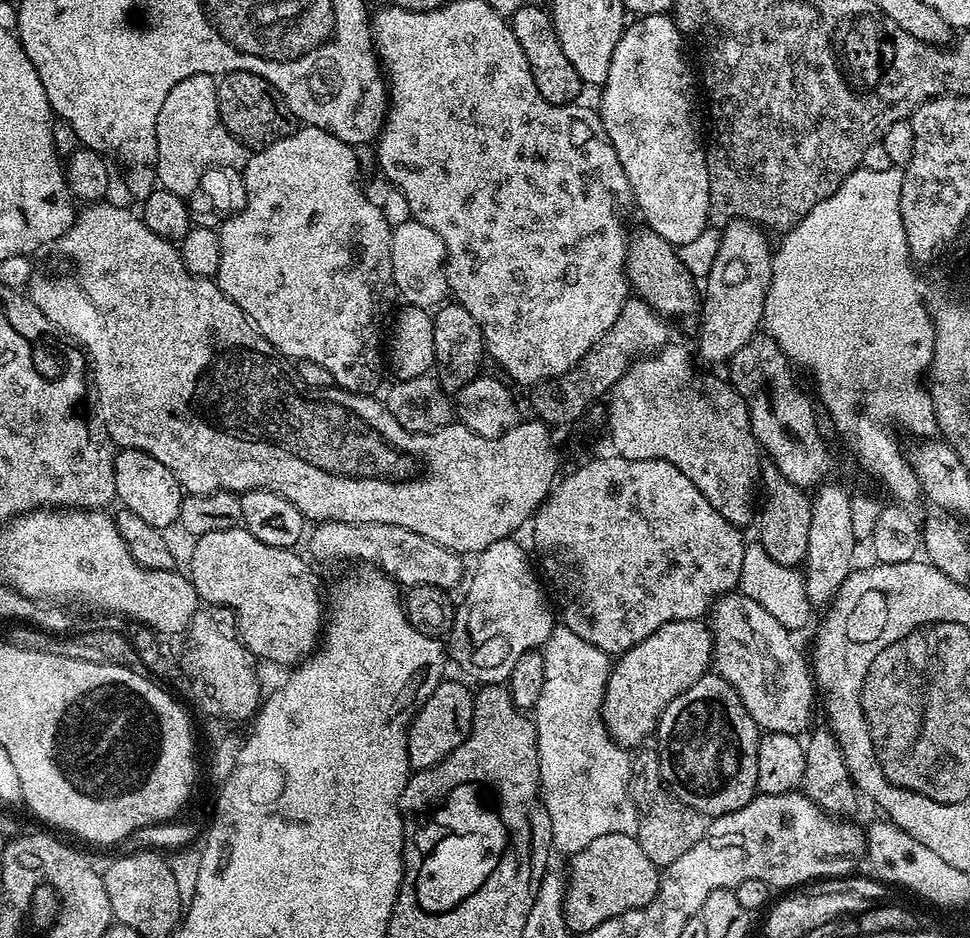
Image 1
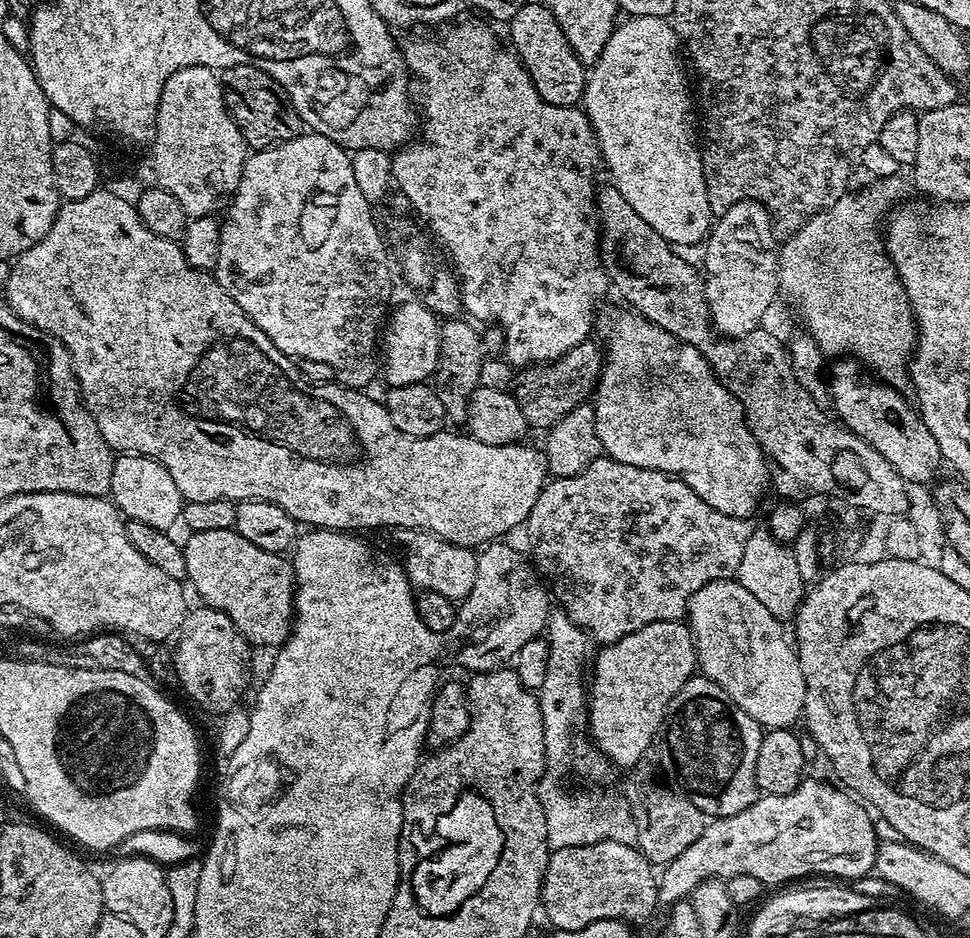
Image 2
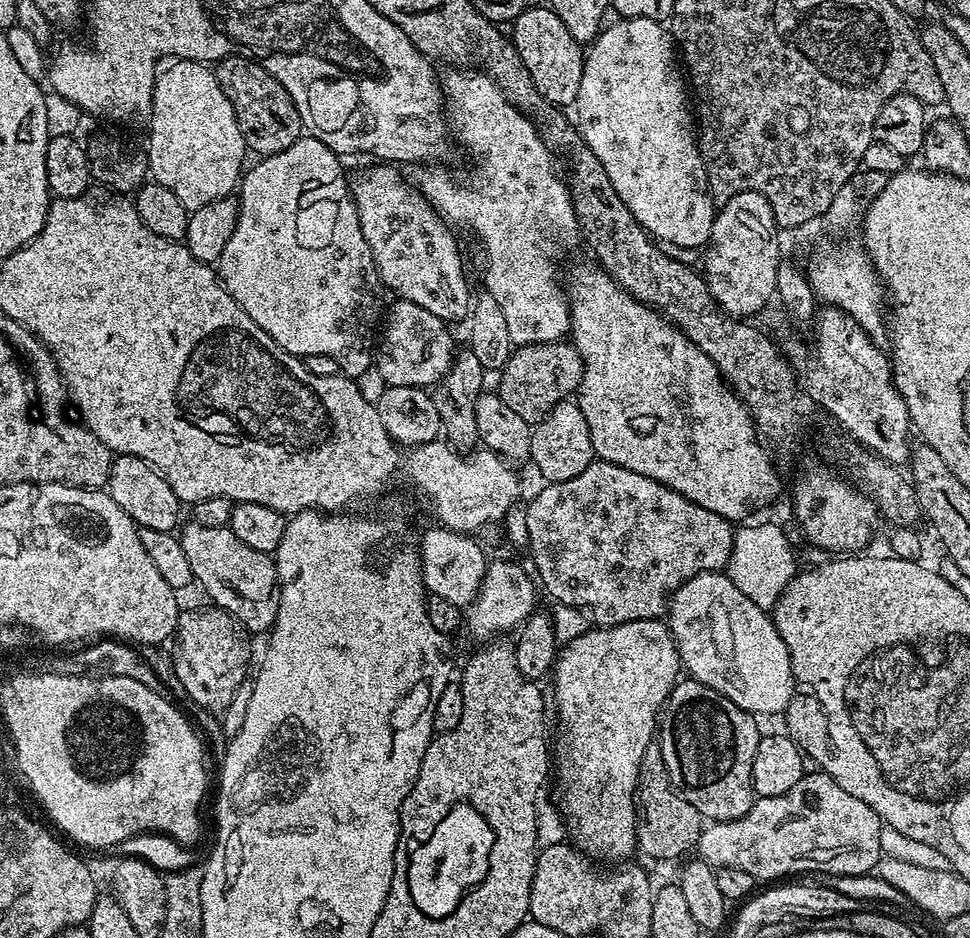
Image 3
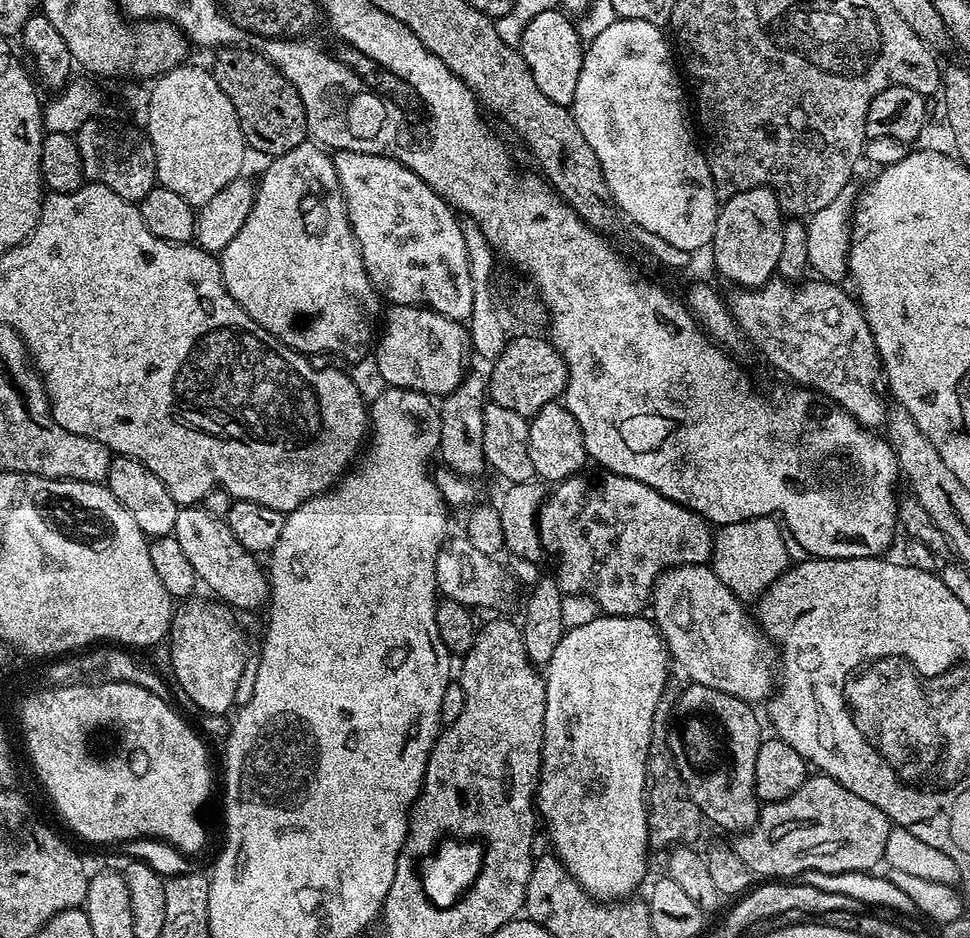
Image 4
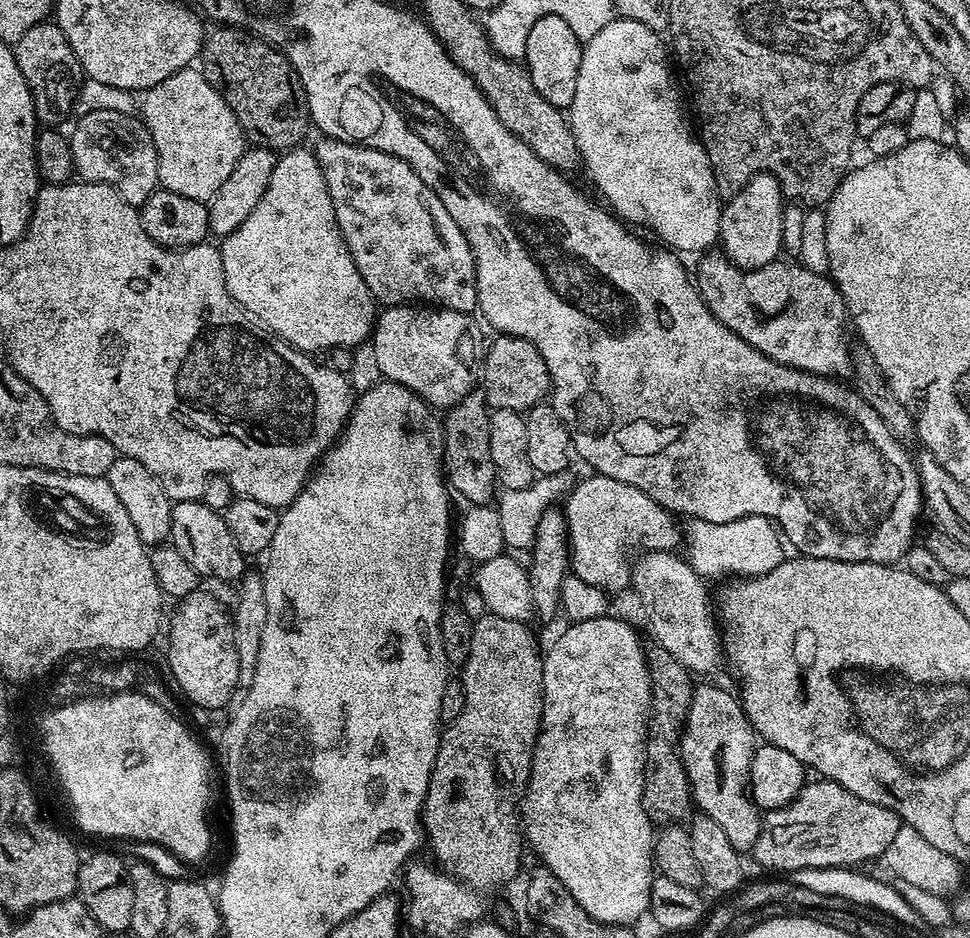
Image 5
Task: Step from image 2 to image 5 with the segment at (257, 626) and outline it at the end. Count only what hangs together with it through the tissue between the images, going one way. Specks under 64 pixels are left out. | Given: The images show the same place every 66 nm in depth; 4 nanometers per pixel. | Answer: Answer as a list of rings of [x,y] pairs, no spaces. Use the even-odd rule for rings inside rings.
[[[203,499],[178,500],[172,506],[172,547],[194,566],[199,576],[216,578],[227,582],[239,581],[246,571],[246,558],[238,550],[223,515],[204,504]]]

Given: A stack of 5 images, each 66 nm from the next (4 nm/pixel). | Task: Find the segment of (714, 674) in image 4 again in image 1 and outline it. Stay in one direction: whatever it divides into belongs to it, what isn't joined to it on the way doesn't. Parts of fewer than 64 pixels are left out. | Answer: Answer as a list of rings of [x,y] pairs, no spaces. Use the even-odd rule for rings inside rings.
[[[739,590],[725,593],[710,609],[712,664],[715,675],[721,676],[738,694],[742,706],[754,718],[757,728],[800,736],[812,716],[814,681],[809,661],[796,649],[793,633],[766,614],[754,598]]]

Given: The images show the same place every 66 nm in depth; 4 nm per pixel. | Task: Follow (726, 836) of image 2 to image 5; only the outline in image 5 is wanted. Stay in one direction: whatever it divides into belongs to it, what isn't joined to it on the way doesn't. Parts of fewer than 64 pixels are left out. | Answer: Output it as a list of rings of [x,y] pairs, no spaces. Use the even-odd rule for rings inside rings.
[[[816,778],[816,781],[814,781],[813,784],[812,781],[805,783],[804,789],[801,790],[799,794],[786,806],[774,808],[763,813],[760,833],[758,834],[758,842],[754,842],[750,856],[751,859],[756,859],[764,868],[777,868],[777,870],[780,871],[777,873],[780,874],[789,874],[799,870],[800,868],[846,868],[849,866],[864,866],[862,864],[866,863],[867,860],[877,859],[877,861],[879,861],[881,857],[883,857],[887,847],[890,846],[890,842],[893,842],[894,838],[897,837],[901,825],[902,821],[900,816],[894,810],[890,810],[886,806],[874,806],[874,802],[866,802],[866,798],[858,798],[858,794],[850,794],[850,790],[846,790],[842,786],[838,786],[838,782],[823,778]]]

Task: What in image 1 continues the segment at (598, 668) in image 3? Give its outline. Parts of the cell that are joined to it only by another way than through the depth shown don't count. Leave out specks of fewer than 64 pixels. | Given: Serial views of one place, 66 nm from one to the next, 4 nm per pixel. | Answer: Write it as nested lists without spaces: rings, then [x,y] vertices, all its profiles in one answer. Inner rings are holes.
[[[703,619],[675,620],[662,626],[650,638],[638,642],[632,648],[619,653],[615,657],[608,673],[608,685],[604,691],[604,701],[600,707],[600,716],[608,727],[617,744],[632,750],[635,744],[640,744],[644,739],[651,737],[656,731],[656,724],[668,705],[680,692],[684,692],[698,678],[702,678],[709,671],[712,664],[712,634],[709,625]]]

